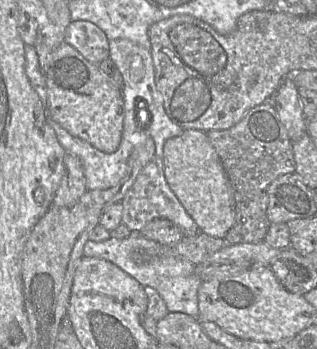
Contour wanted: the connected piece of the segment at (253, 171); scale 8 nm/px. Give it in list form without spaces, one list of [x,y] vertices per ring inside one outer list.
[[[260,104],[231,128],[211,130],[206,134],[220,158],[234,195],[235,222],[225,241],[230,246],[263,242],[271,225],[267,217],[268,187],[279,176],[296,170],[292,141],[275,107]]]

